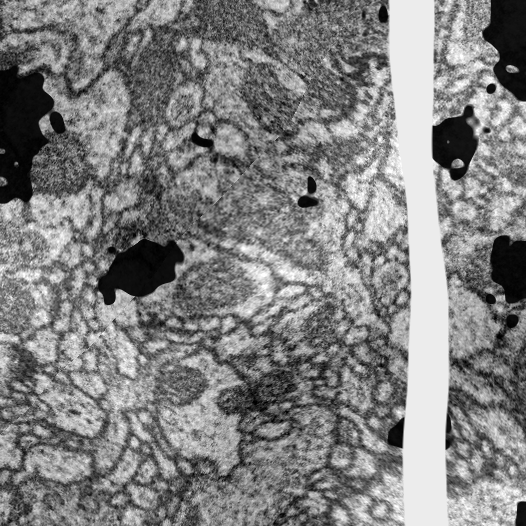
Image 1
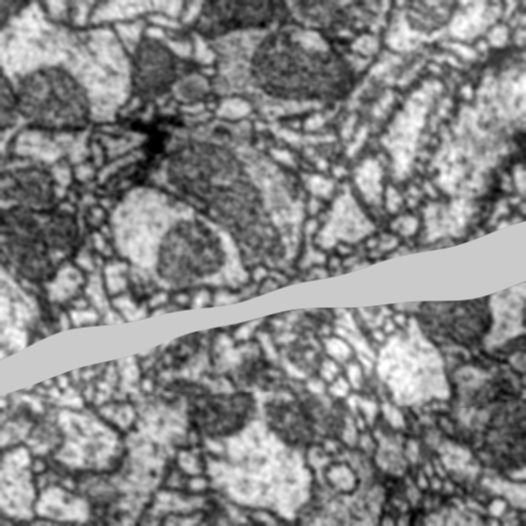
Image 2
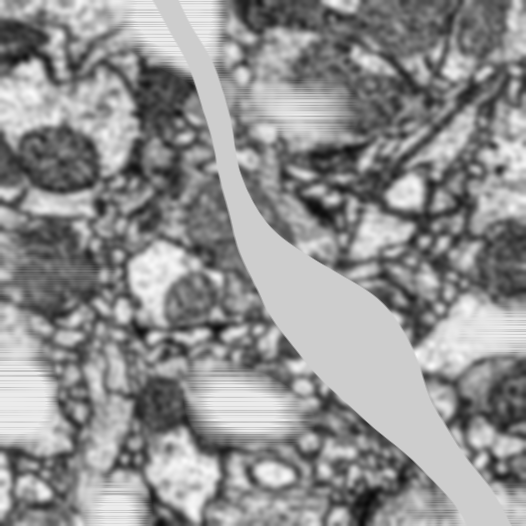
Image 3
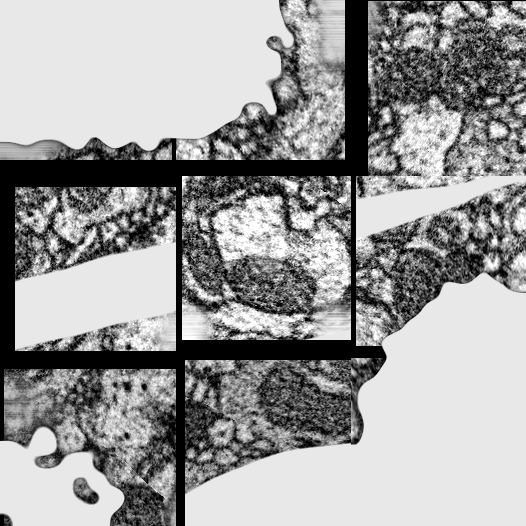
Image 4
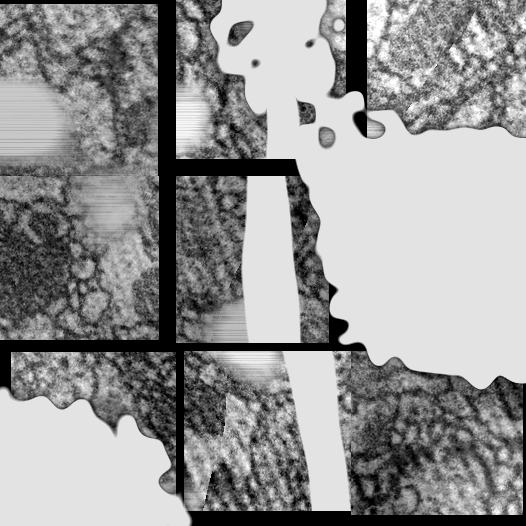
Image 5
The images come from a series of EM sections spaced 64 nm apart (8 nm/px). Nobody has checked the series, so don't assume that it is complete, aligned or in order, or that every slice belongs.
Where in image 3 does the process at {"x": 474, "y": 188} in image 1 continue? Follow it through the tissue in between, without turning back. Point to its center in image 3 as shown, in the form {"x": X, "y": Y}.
{"x": 455, "y": 180}

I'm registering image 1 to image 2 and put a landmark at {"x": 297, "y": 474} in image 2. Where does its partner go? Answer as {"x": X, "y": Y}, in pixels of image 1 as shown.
{"x": 231, "y": 436}

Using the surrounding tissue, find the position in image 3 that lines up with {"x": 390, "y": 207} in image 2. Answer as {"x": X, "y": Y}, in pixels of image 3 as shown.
{"x": 436, "y": 200}

